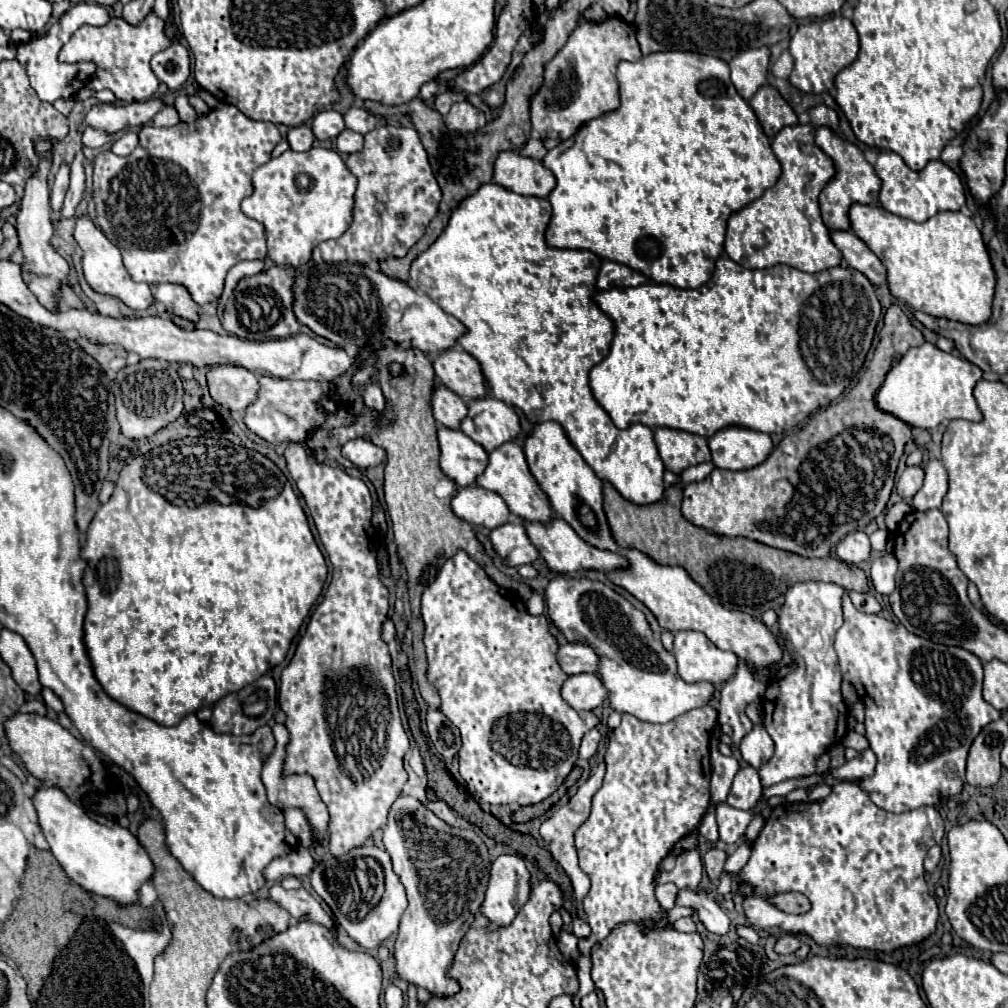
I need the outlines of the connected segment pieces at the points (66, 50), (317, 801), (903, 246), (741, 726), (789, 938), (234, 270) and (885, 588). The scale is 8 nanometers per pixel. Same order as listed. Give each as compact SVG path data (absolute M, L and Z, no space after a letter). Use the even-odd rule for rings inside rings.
M150 11L140 23L132 25L124 17L110 17L106 25L92 27L82 25L72 39L62 47L60 59L62 61L82 61L94 63L96 71L90 81L92 91L110 89L116 99L132 103L132 101L146 101L158 91L158 77L150 69L150 59L154 53L166 49L170 39L164 35L164 21Z
M274 725L272 727L274 731L274 739L276 739L276 747L272 751L272 755L268 755L268 759L264 761L264 767L262 767L262 783L266 787L266 793L268 793L268 801L280 809L288 809L288 807L300 807L310 825L314 827L316 835L322 839L324 833L326 833L326 825L328 825L328 811L326 811L326 805L322 803L316 787L314 787L314 781L310 775L292 775L292 777L282 777L282 763L284 763L284 755L286 755L286 743L288 743L288 731L284 725Z
M854 203L850 207L850 221L852 221L852 231L870 247L870 251L888 269L888 289L894 297L902 299L916 311L928 313L932 317L960 321L966 325L982 325L990 319L994 287L996 287L996 271L992 271L988 249L972 217L966 217L960 211L940 211L924 223L914 223L882 207Z
M740 661L738 663L738 673L732 681L728 681L722 689L720 695L720 707L718 707L718 721L720 723L730 723L734 733L732 733L732 751L738 749L740 741L744 739L744 735L748 735L752 731L752 721L746 717L744 707L754 701L754 699L762 699L762 693L766 691L764 683L756 681L748 667Z
M786 933L786 935L782 935L782 937L776 941L774 951L776 951L778 955L790 955L790 953L796 953L798 947L800 947L800 939L798 939L796 935Z
M256 259L256 261L242 261L242 263L236 264L228 271L222 295L218 300L217 316L220 320L223 317L224 308L229 298L233 295L238 281L242 277L248 277L248 275L258 275L262 269L264 269L264 261Z
M886 553L884 557L874 559L870 579L872 579L872 585L874 585L874 589L878 593L890 595L894 591L896 569L898 569L898 561L896 561L896 557L892 553Z

